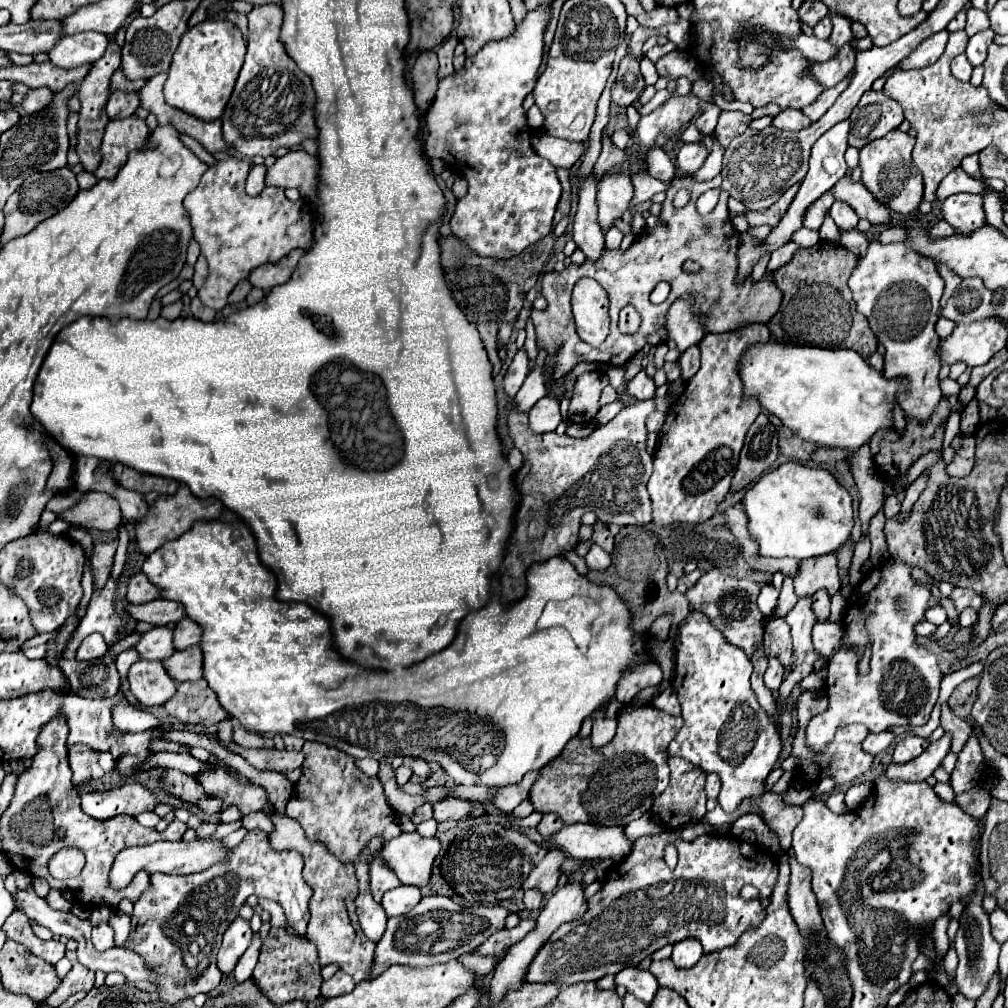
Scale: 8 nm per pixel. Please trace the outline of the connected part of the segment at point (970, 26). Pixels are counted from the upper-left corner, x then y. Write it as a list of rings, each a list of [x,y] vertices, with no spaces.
[[[970,8],[968,10],[968,20],[966,20],[966,32],[968,34],[976,34],[980,30],[986,30],[988,26],[988,16],[984,10],[978,10],[978,8]]]

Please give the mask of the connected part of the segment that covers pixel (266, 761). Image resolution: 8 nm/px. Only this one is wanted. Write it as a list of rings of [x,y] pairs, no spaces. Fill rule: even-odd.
[[[206,732],[208,738],[216,740],[220,746],[228,748],[230,752],[234,754],[240,754],[248,764],[252,764],[254,768],[258,770],[274,770],[274,772],[280,772],[280,770],[294,770],[294,768],[300,768],[302,762],[304,762],[304,752],[290,752],[290,750],[266,750],[266,748],[260,748],[260,750],[254,750],[254,748],[242,748],[234,742],[220,742],[218,740],[218,734],[216,732]]]

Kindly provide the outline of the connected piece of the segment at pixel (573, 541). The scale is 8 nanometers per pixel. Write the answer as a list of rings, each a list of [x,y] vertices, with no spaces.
[[[640,400],[626,406],[614,420],[610,420],[606,426],[598,426],[590,438],[578,440],[570,436],[558,436],[556,432],[550,434],[534,434],[528,426],[528,414],[520,412],[514,404],[512,412],[508,414],[508,428],[510,438],[514,440],[514,446],[524,454],[524,466],[514,474],[516,486],[520,484],[520,508],[514,516],[514,532],[510,536],[506,558],[504,558],[504,574],[500,578],[502,586],[502,598],[500,602],[504,606],[510,606],[512,602],[520,600],[526,594],[526,570],[532,564],[542,564],[552,556],[562,556],[564,552],[570,552],[578,544],[578,530],[580,530],[580,518],[584,512],[594,512],[602,522],[606,524],[648,524],[650,522],[650,496],[646,490],[648,478],[652,474],[652,458],[646,452],[646,416],[654,412],[654,400]]]

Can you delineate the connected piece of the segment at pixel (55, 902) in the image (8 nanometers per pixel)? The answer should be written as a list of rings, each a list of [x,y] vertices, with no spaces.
[[[50,890],[50,894],[48,894],[48,904],[52,906],[52,908],[56,908],[56,910],[70,910],[70,902],[68,900],[64,900],[62,898],[62,894],[58,892],[58,890]]]

